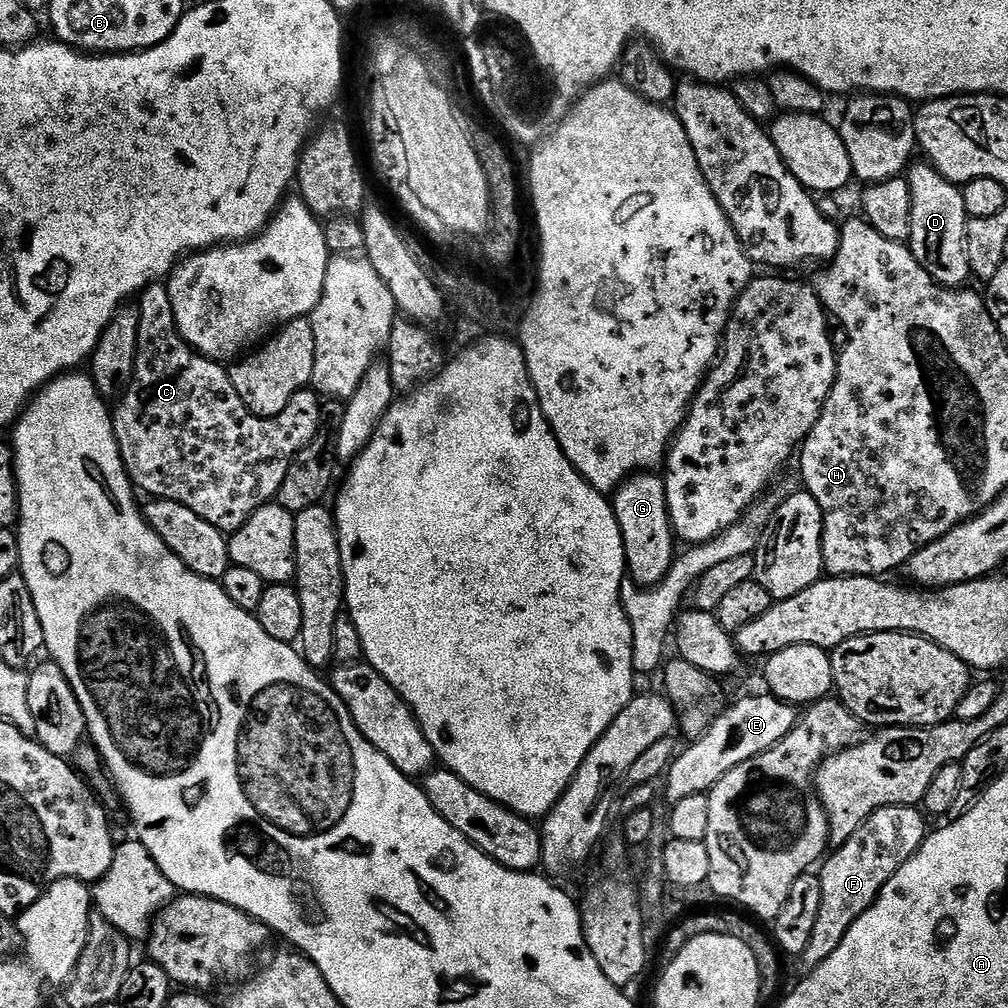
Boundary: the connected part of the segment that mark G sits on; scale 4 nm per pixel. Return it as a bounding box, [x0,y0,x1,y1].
[611,470,678,588]

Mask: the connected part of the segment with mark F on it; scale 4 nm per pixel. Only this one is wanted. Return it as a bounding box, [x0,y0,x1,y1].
[798,804,930,969]

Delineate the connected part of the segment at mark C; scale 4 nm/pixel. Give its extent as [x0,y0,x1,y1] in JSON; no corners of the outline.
[112,283,321,534]

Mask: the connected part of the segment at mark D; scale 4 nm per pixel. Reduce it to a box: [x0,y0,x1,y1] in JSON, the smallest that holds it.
[906,162,972,289]

